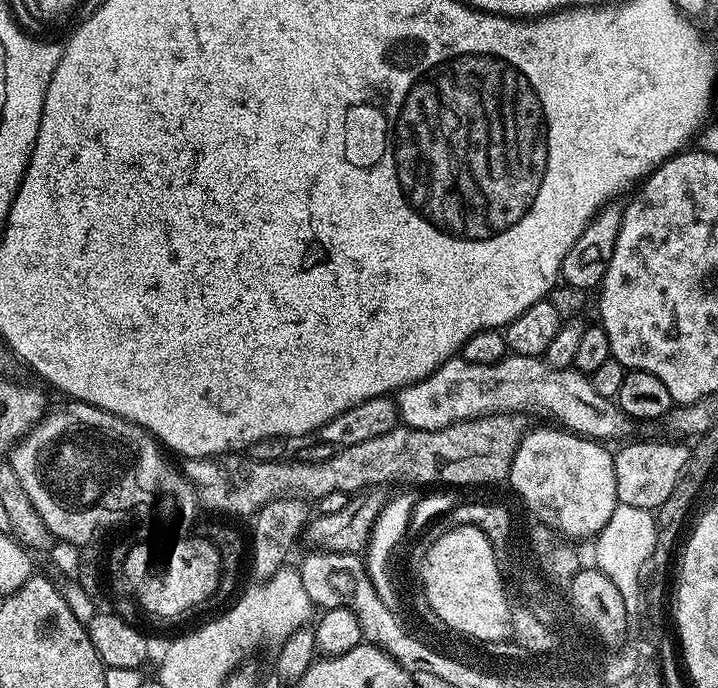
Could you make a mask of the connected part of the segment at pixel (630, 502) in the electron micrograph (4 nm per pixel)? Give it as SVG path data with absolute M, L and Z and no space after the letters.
M664 438L664 441L644 440L641 444L628 444L620 453L617 451L614 456L617 501L626 506L659 510L662 502L670 498L670 490L674 490L686 466L689 451L687 443L673 442L668 438Z

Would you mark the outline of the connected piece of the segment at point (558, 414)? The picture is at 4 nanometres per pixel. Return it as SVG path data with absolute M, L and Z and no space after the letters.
M509 354L509 355L505 356L503 360L498 361L496 364L468 364L468 363L465 362L465 360L463 358L453 358L451 360L447 360L447 362L444 363L444 365L442 365L441 368L439 368L438 370L434 370L434 374L430 374L424 380L419 380L418 383L412 384L408 388L401 388L399 393L398 393L398 403L399 403L399 406L400 406L400 418L401 418L401 421L403 421L403 423L405 425L407 425L407 427L409 427L409 428L417 428L418 430L438 430L439 428L445 428L446 426L450 426L451 424L457 424L457 422L460 421L460 420L473 420L474 418L478 418L479 416L487 416L489 414L495 414L495 413L498 413L498 412L515 413L516 411L524 410L524 409L520 409L520 408L530 408L534 412L550 412L557 419L555 421L559 425L562 425L565 429L567 429L567 431L574 432L578 436L589 437L589 438L591 438L591 439L593 439L593 440L595 440L597 442L608 442L608 439L610 439L611 436L615 434L615 432L616 432L616 416L618 417L617 405L615 403L613 403L613 401L607 400L606 398L602 398L602 394L598 394L598 390L594 390L594 386L592 385L591 379L589 379L589 377L587 375L585 375L585 373L578 372L573 367L566 368L566 369L552 369L550 367L550 365L547 364L546 360L541 358L541 357L539 357L539 356L518 356L518 355L515 355L515 354Z

